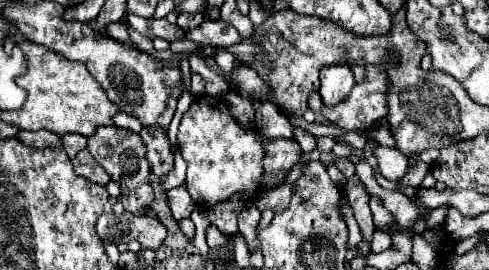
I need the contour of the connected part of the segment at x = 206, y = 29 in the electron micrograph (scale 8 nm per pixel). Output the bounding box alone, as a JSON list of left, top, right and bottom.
[185,20,239,48]

